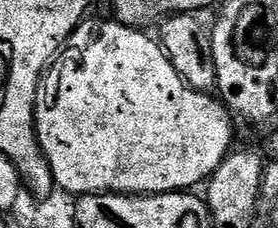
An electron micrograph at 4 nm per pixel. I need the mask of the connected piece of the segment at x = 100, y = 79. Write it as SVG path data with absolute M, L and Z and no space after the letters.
M91 19L83 20L82 24L74 30L72 36L66 40L65 46L57 58L56 63L51 64L48 72L44 77L44 88L41 90L40 96L36 99L34 104L34 129L38 133L38 145L42 149L42 154L48 159L50 164L50 170L54 176L55 186L59 189L63 189L66 192L70 192L75 195L85 195L87 193L124 193L127 195L153 195L156 193L181 193L183 191L193 190L194 185L206 183L213 176L214 172L221 167L221 163L227 157L227 154L231 152L234 144L234 125L235 122L232 120L232 114L229 109L222 103L217 96L211 95L210 93L199 93L198 90L190 88L187 85L186 80L176 71L176 67L172 67L170 62L170 56L167 55L165 49L162 48L161 44L157 40L154 41L149 37L149 32L143 31L141 28L133 25L121 25L116 19L109 19L110 21L90 21Z

